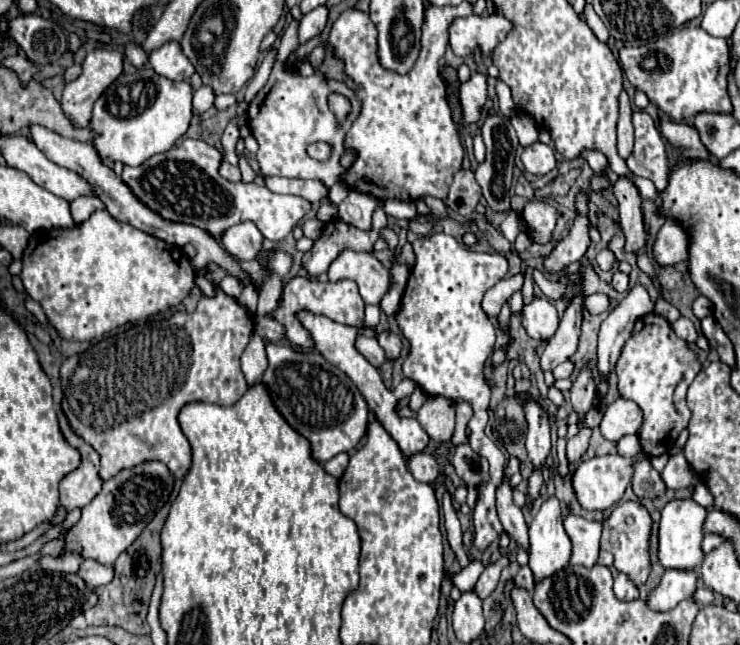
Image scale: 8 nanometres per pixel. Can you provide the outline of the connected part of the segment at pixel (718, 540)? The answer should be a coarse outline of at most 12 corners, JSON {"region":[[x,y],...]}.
{"region":[[708,533],[702,541],[702,551],[710,553],[722,545],[722,535]]}

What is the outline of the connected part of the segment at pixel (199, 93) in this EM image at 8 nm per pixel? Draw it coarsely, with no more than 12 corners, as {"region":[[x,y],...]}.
{"region":[[202,85],[194,91],[194,113],[204,113],[214,105],[216,93]]}

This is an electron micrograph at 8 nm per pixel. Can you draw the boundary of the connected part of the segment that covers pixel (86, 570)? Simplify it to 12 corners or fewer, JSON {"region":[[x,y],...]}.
{"region":[[82,561],[78,575],[88,587],[112,581],[114,569]]}

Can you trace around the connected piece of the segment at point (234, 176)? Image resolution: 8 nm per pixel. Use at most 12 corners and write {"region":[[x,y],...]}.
{"region":[[222,161],[220,175],[228,181],[240,181],[240,169]]}

